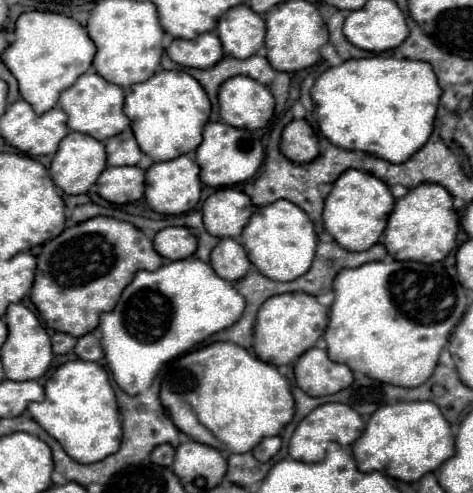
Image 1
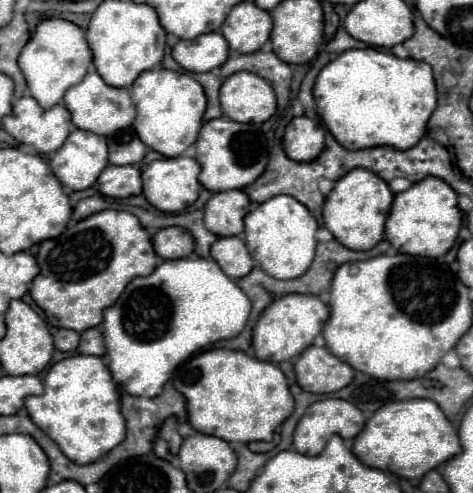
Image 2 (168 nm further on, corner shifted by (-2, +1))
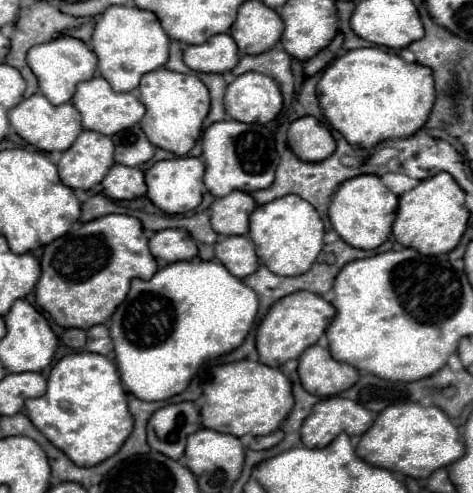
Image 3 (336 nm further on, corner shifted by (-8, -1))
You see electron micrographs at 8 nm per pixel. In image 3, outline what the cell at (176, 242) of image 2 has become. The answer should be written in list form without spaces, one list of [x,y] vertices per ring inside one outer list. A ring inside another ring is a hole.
[[[162,229],[156,231],[150,239],[150,251],[156,259],[166,263],[174,261],[190,261],[198,255],[196,241],[184,229]]]

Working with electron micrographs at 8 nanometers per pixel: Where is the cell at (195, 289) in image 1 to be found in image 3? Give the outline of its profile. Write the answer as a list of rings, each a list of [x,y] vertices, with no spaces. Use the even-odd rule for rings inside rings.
[[[216,259],[178,261],[156,271],[150,281],[132,279],[130,291],[114,311],[110,323],[116,365],[124,387],[142,401],[164,401],[182,393],[204,363],[218,359],[242,345],[256,319],[256,313],[256,293]]]

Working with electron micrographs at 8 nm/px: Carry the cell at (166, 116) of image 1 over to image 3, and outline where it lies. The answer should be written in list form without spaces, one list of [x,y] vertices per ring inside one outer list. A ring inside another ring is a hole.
[[[156,69],[140,81],[140,101],[146,107],[146,115],[140,121],[148,141],[174,155],[186,155],[202,135],[204,117],[210,111],[210,95],[204,83],[196,75],[184,75],[170,69]]]

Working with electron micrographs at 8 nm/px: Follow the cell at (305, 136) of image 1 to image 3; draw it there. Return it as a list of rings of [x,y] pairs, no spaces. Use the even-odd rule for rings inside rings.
[[[300,117],[290,125],[288,145],[302,161],[322,161],[336,149],[330,129],[314,117]]]

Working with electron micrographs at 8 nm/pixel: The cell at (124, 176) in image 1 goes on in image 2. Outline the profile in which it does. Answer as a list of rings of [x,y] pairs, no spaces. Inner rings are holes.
[[[108,165],[98,177],[98,185],[102,195],[116,199],[126,199],[142,193],[140,171],[134,165],[124,165],[124,167]]]

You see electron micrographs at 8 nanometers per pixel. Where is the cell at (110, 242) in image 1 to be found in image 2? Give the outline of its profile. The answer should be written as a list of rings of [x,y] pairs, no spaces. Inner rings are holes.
[[[106,209],[94,213],[74,227],[68,227],[60,237],[42,241],[40,245],[40,273],[32,281],[30,295],[46,313],[50,325],[78,333],[102,323],[104,309],[118,301],[126,285],[138,275],[152,273],[160,263],[148,233],[128,211]]]

